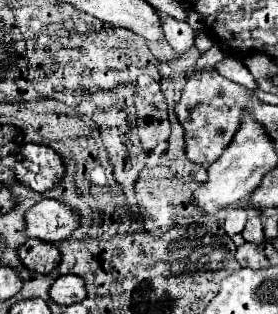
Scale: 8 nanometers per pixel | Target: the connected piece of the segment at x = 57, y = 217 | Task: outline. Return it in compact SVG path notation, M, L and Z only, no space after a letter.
M42 199L26 213L28 237L42 241L64 241L80 227L80 213L56 199Z

